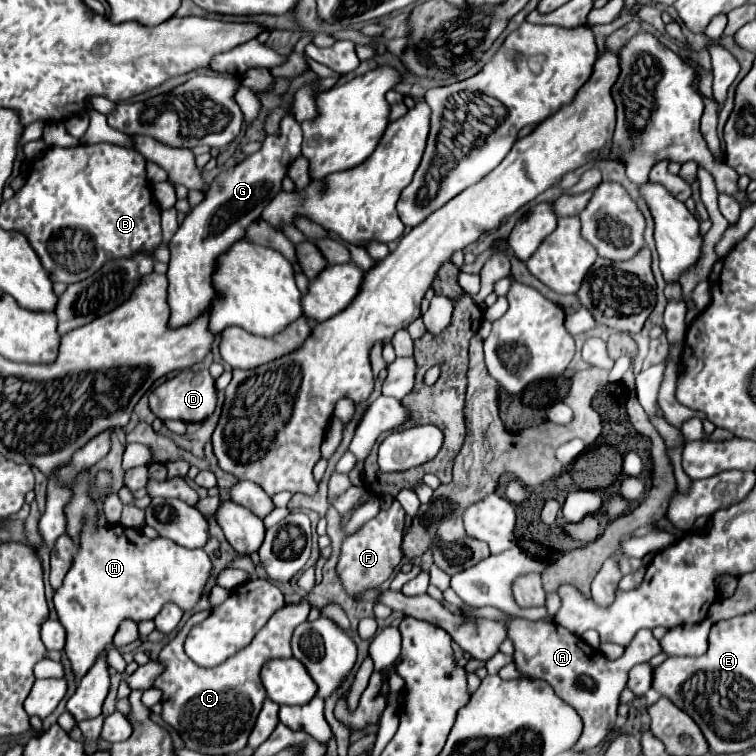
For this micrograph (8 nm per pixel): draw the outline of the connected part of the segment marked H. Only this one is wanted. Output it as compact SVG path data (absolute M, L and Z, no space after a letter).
M98 471L94 477L94 487L100 493L98 499L94 499L98 515L96 515L96 527L92 529L90 523L84 523L80 535L76 537L76 555L72 561L70 571L66 573L62 585L54 593L54 607L58 611L58 619L62 627L66 629L66 655L72 661L72 669L76 673L76 679L80 679L94 661L104 653L104 649L112 643L118 627L122 621L130 619L136 625L148 619L154 619L160 609L166 603L178 605L184 613L190 613L196 603L206 595L206 585L212 573L212 557L206 555L204 549L184 549L176 545L170 539L150 539L136 527L124 527L120 523L108 523L104 515L104 501L112 491L112 473L110 471Z

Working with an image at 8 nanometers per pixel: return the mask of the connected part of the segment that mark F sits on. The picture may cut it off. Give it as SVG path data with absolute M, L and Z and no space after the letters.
M394 501L388 509L380 511L372 521L368 521L356 535L346 537L338 561L338 575L342 579L344 589L350 595L356 595L366 589L376 589L392 575L392 571L402 559L400 551L402 531L404 531L404 509L402 505L398 505L398 501Z

